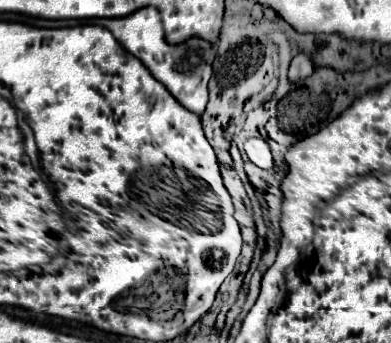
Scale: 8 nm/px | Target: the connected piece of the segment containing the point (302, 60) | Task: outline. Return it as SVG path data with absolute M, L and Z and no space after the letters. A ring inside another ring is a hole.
M297 55L297 57L293 57L293 61L291 61L287 79L289 79L291 83L301 83L301 81L303 81L305 77L309 77L311 73L313 73L311 61L309 61L305 55Z

